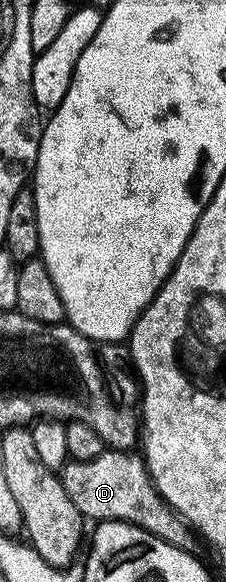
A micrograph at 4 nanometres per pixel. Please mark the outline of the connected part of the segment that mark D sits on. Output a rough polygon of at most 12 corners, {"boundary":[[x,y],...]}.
{"boundary":[[129,451],[60,470],[89,523],[125,521],[168,538],[175,514]]}

